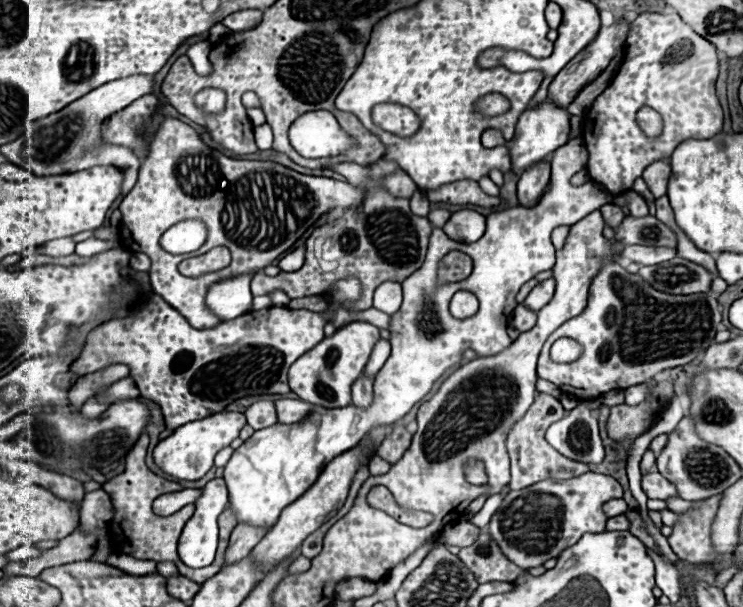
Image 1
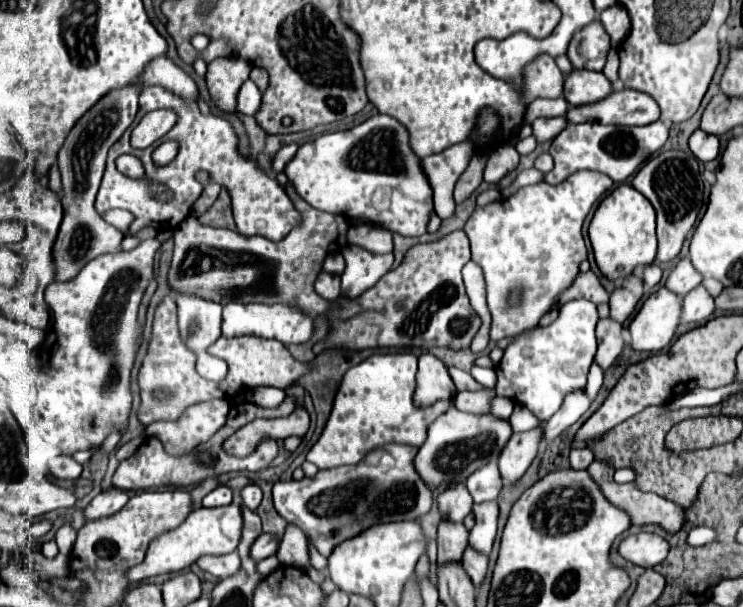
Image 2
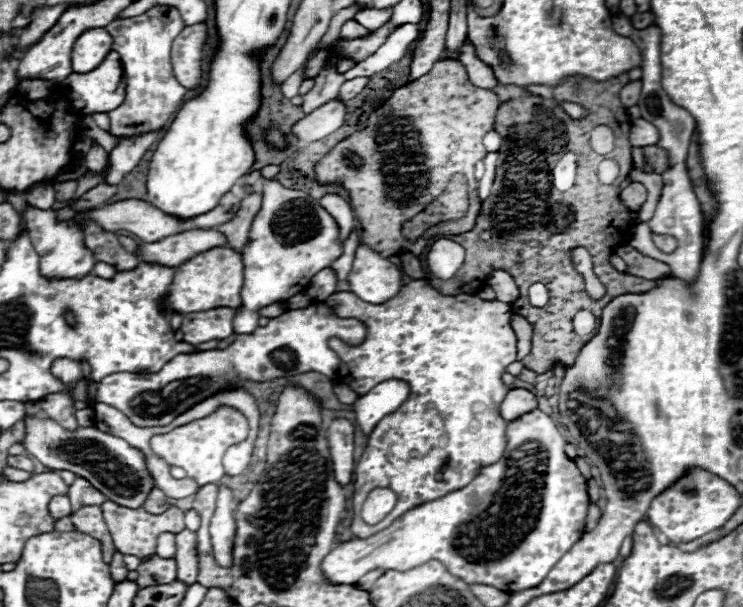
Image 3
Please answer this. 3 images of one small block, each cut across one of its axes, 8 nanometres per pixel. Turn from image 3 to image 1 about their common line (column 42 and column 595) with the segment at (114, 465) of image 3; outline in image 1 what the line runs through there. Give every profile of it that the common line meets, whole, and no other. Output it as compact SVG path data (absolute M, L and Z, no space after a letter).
M584 404L570 410L562 420L546 430L546 440L566 458L586 464L600 464L604 446L600 440L598 418Z

